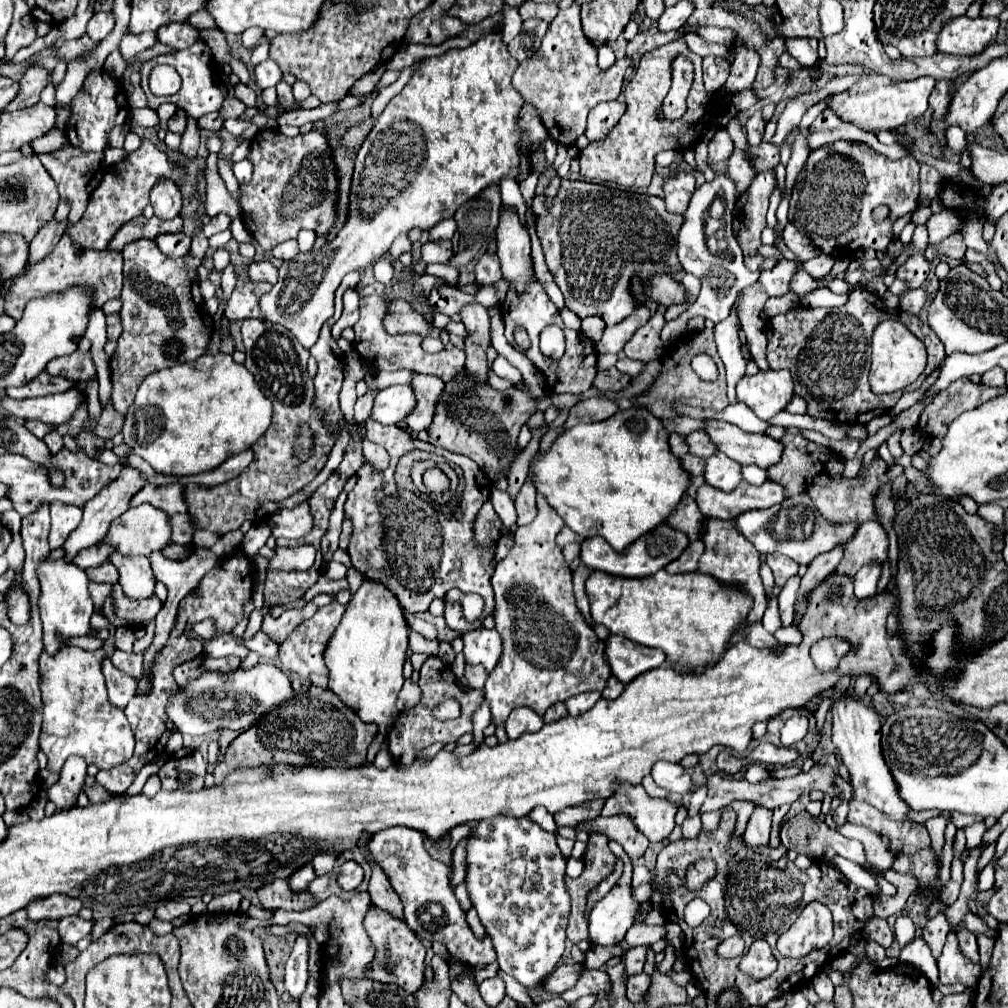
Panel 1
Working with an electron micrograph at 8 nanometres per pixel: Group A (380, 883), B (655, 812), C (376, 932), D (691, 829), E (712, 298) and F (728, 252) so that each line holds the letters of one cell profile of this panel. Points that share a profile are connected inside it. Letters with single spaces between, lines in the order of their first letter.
A
B
C
D
E F

